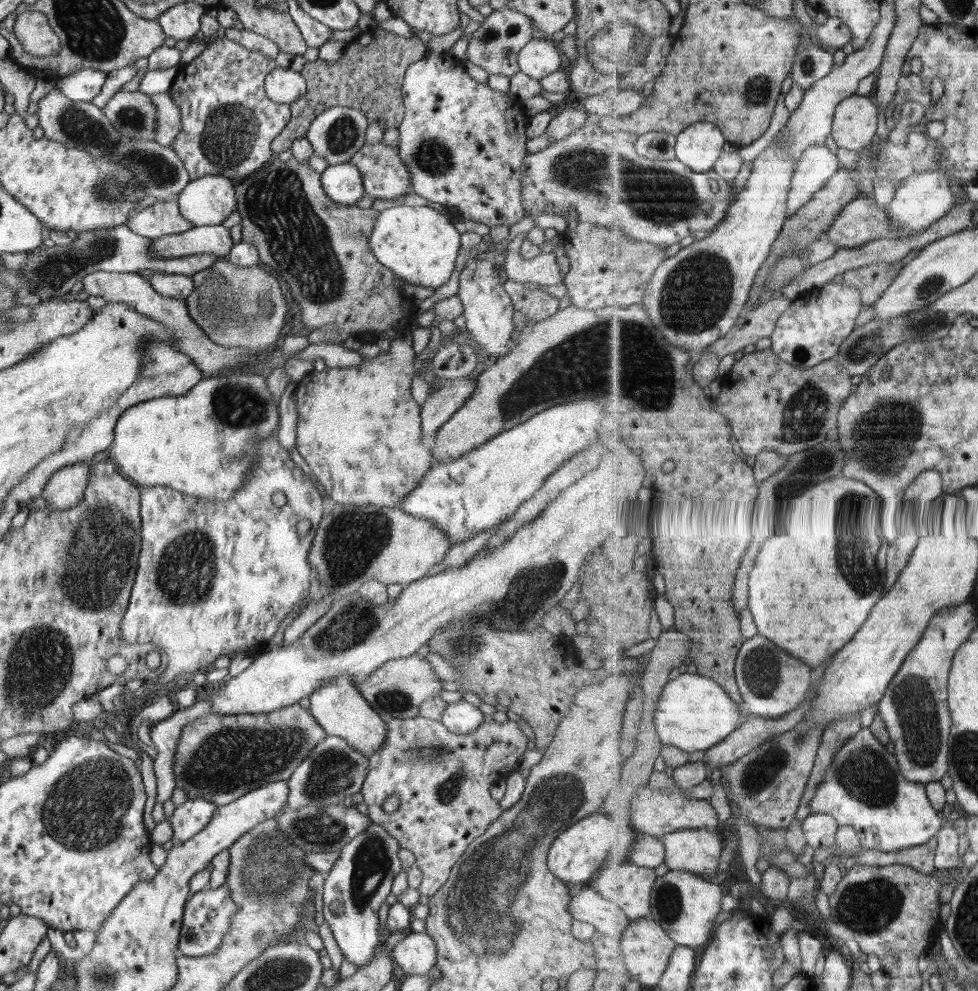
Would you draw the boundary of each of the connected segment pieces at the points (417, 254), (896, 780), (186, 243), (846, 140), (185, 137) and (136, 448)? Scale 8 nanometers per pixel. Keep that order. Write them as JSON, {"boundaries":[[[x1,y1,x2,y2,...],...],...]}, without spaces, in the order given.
{"boundaries":[[[400,205,378,213,369,243,376,258,398,278,436,290,450,280,460,250,460,235,447,214,428,205]],[[871,726,863,728,839,750,834,765,828,770,826,780,820,786,816,798,812,800,812,809,816,813,832,814,840,821,841,826,855,826,862,836,863,846,867,849,878,849,888,853,928,844,934,838,938,838,947,822,934,807,927,784,906,778,897,753,888,750,887,744,878,738]],[[193,226,180,234,153,239,151,251,160,257,182,258,188,255,210,253,225,259,233,247,230,228,216,226]],[[856,94,838,107,833,136,840,146,861,151,873,146,880,128,880,107,870,96]],[[226,37,212,42,188,64,180,66,168,96,181,112,181,131,172,150,184,163,191,180,206,175,222,175,233,181,243,180,260,170,270,158,272,141,284,130,291,119,289,104,271,101,265,92,265,78,277,65,273,58,248,50]],[[231,371,221,373,219,376,210,376,196,383,186,394,176,395,174,397,153,398,144,402,139,402,130,408,127,408,118,417,118,422,114,426,114,438,111,444,110,452,115,464,118,464,118,471,125,475,129,480,137,482,141,487,148,486,166,486,170,489,179,490,206,500,214,502,224,502,238,490,245,481,247,474,251,471,255,463,255,450,262,439,272,436,277,430,279,424,279,403,276,397,268,390,266,385,266,374,256,374,255,372]]]}

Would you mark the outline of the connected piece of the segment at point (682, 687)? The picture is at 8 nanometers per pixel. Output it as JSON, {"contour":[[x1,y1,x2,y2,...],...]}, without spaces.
{"contour":[[687,672,673,679,665,688,657,711,657,725,665,744,685,748,688,752,708,750,727,740,747,720,743,708,726,686,716,678,700,672]]}

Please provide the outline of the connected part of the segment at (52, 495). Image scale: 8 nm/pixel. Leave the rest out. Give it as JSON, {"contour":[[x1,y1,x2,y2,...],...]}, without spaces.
{"contour":[[91,461,70,464,52,473,41,494,51,504,50,509,68,510,83,497,91,464]]}

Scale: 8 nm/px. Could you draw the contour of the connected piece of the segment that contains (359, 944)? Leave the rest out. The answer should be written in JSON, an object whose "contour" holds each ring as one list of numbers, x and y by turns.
{"contour":[[370,823,368,830,352,838,322,884,324,920,330,925,341,953,359,968,378,954,376,948,381,946,378,912,391,892,394,877,402,870,399,843,382,827,380,823]]}

